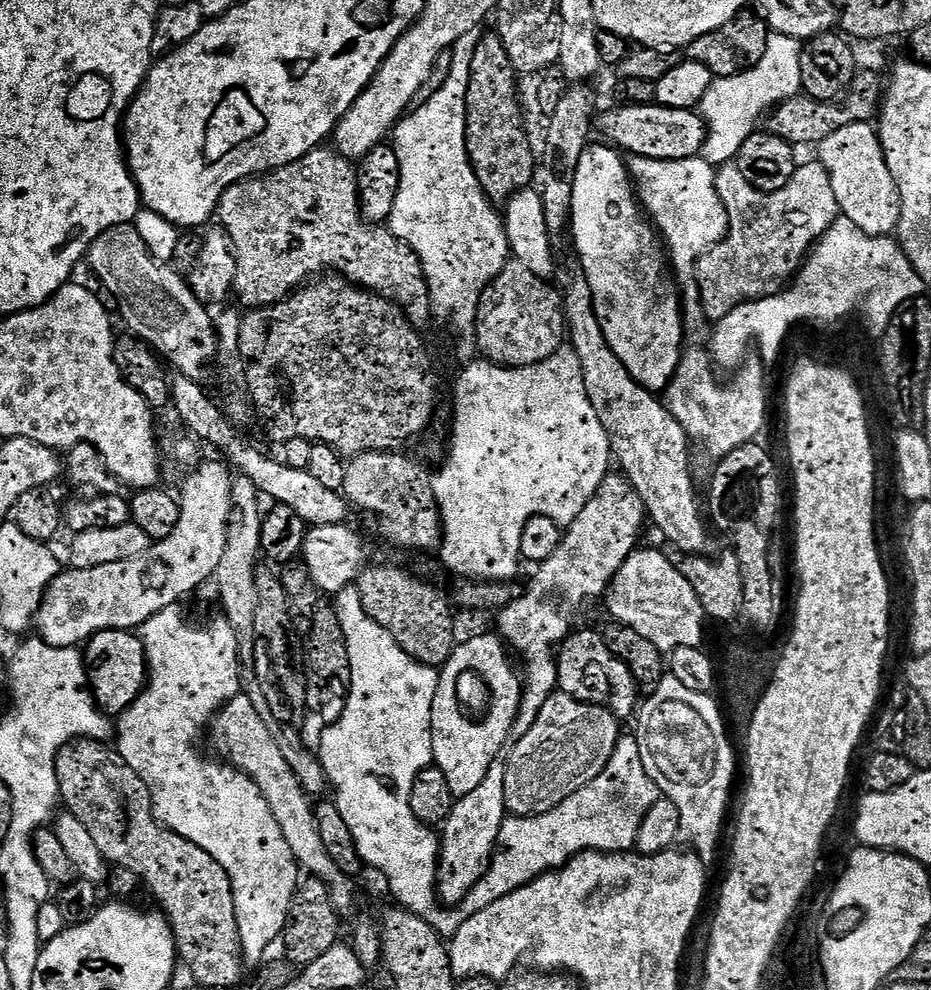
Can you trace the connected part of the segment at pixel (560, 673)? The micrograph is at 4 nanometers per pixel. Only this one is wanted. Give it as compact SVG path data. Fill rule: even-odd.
M573 631L560 645L556 657L556 682L559 691L587 704L607 706L617 720L631 721L638 712L638 689L630 670L616 656L610 654L603 635L597 632Z

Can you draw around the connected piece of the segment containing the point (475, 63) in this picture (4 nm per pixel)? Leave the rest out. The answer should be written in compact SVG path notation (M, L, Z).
M495 31L488 32L481 38L480 44L476 42L473 43L471 47L474 50L474 58L470 62L470 90L466 90L466 150L468 151L468 157L472 163L474 174L482 186L482 190L486 193L486 195L488 195L488 199L497 206L504 206L507 205L508 200L514 194L518 194L524 188L533 187L536 178L538 152L535 147L532 149L532 140L528 137L527 130L524 129L524 116L520 113L520 100L516 97L516 80L518 80L518 74L510 62L510 54L506 54L506 46L502 42L502 38Z

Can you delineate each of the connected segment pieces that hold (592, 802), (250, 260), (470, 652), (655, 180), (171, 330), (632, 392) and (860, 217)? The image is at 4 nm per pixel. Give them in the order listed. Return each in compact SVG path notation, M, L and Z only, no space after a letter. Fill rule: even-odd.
M621 735L606 770L594 782L582 786L578 794L570 794L566 802L541 816L509 815L505 819L502 840L508 843L508 848L501 847L493 855L486 878L473 886L464 900L463 911L471 914L486 910L498 898L506 898L506 894L526 886L545 872L563 868L581 852L633 851L642 818L661 796L635 735Z
M321 146L313 152L307 152L302 158L277 168L275 172L239 180L224 191L218 209L218 224L227 231L232 250L236 254L234 296L245 304L245 309L277 304L301 287L309 279L307 276L311 272L320 272L323 268L330 268L326 270L343 276L357 288L367 288L376 293L378 268L384 268L384 290L398 290L398 278L402 278L404 290L404 278L408 278L408 309L404 314L409 314L419 329L427 329L428 319L431 321L434 313L422 262L416 251L399 240L387 227L365 224L360 219L356 173L353 161L347 160L331 147Z
M491 635L472 636L465 644L464 641L457 643L452 649L450 659L439 669L440 681L432 703L432 759L435 767L440 768L442 774L446 776L449 790L456 798L475 790L482 782L482 778L486 778L486 770L490 770L490 766L505 751L512 736L512 727L516 722L520 699L524 693L521 673L509 649L499 635Z
M629 155L626 160L638 203L662 237L670 257L670 268L682 297L684 335L687 343L705 343L709 321L704 319L700 291L696 285L696 264L728 233L728 215L716 189L716 168L704 161L703 155L681 160L659 160Z
M116 224L98 234L88 251L86 264L96 271L105 290L116 299L120 316L128 323L127 331L131 335L166 358L179 375L189 376L192 380L205 379L204 360L217 359L213 313L198 302L185 277L167 263L153 258L132 224Z
M573 270L564 276L565 288L562 288L562 303L564 306L564 322L566 325L567 343L578 354L578 362L582 362L582 378L586 382L586 394L590 398L590 406L594 406L594 414L608 435L615 463L620 463L619 471L627 476L634 486L638 498L642 498L647 519L677 548L680 554L704 554L708 549L708 528L702 515L702 500L696 497L696 484L692 481L692 460L688 457L690 441L686 430L668 412L663 403L660 404L655 395L645 390L622 366L618 354L610 350L606 338L602 334L602 326L594 314L590 282L586 282L583 272Z
M871 123L843 126L820 142L818 150L818 163L830 174L840 216L871 236L892 236L900 227L902 206L894 174L890 174L890 166L886 166L877 129Z

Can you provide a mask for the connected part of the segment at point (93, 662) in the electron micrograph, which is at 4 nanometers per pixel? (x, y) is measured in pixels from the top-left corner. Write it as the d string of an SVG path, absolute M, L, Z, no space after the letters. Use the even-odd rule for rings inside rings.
M107 629L93 634L83 653L96 705L109 717L119 717L140 697L148 682L148 659L144 653L143 639L132 630Z

